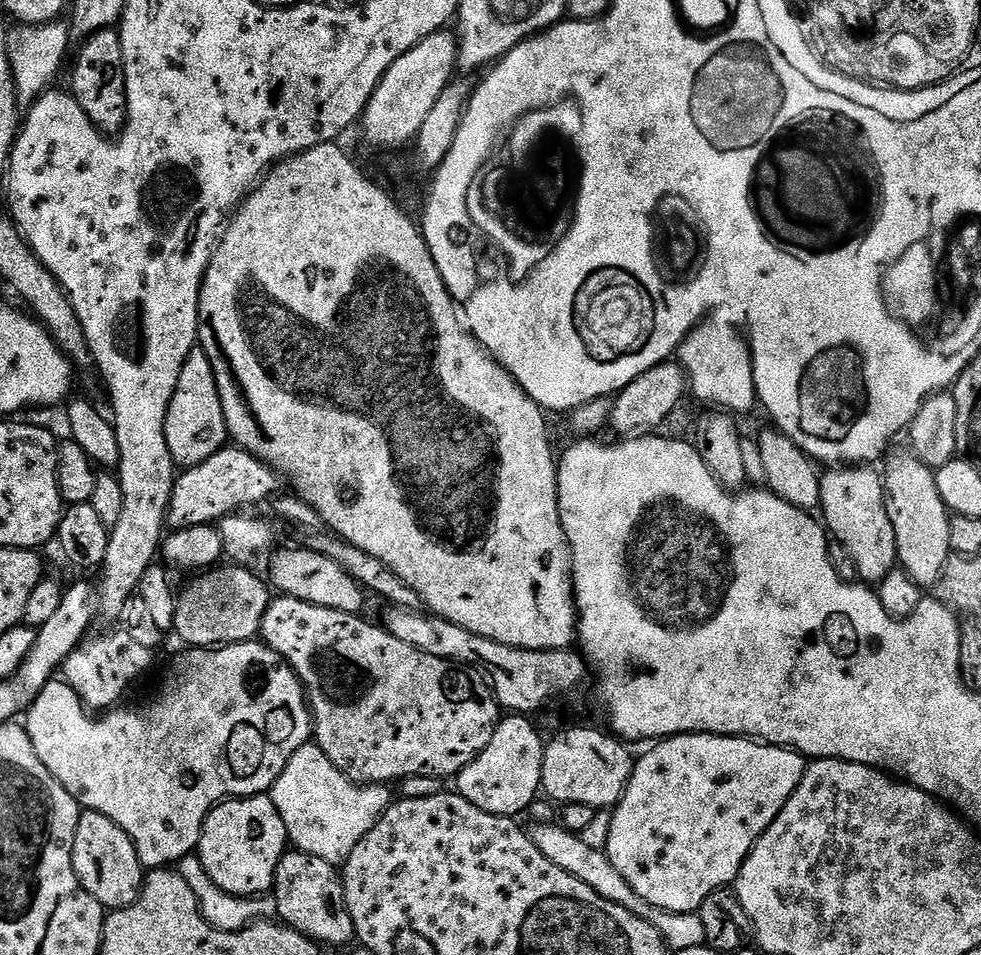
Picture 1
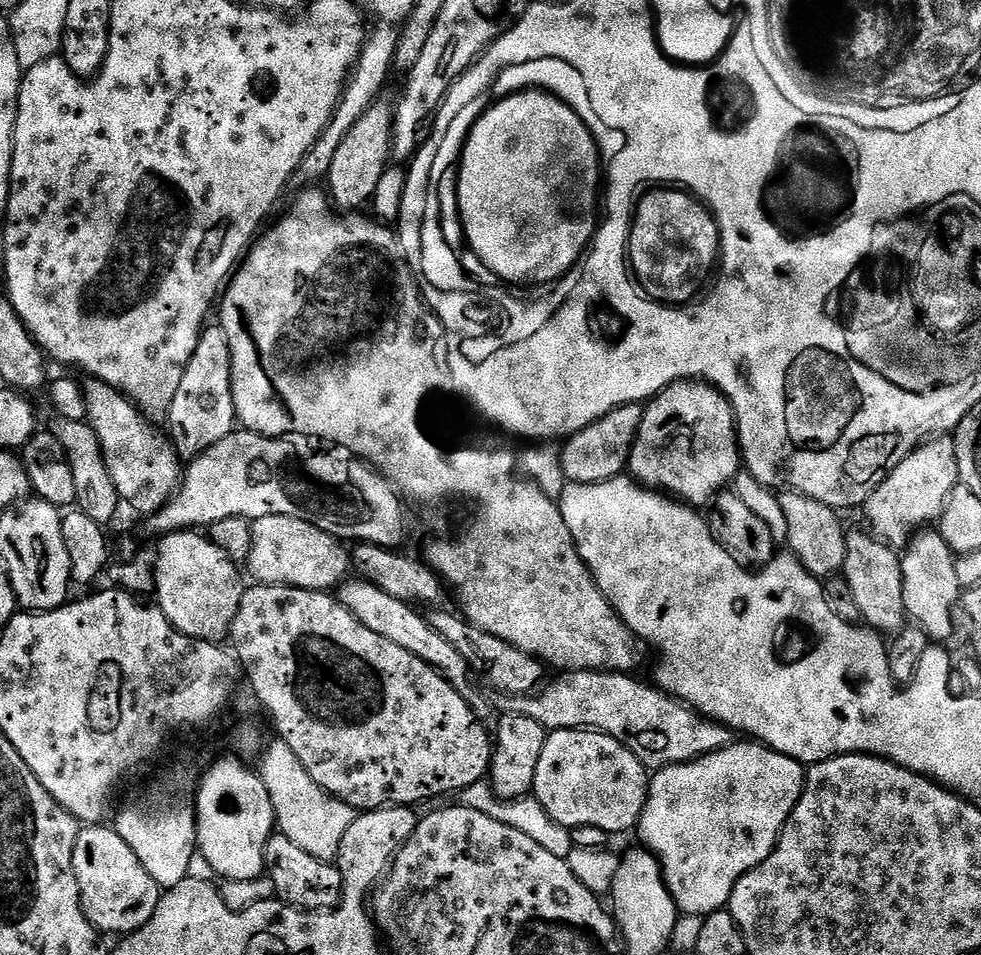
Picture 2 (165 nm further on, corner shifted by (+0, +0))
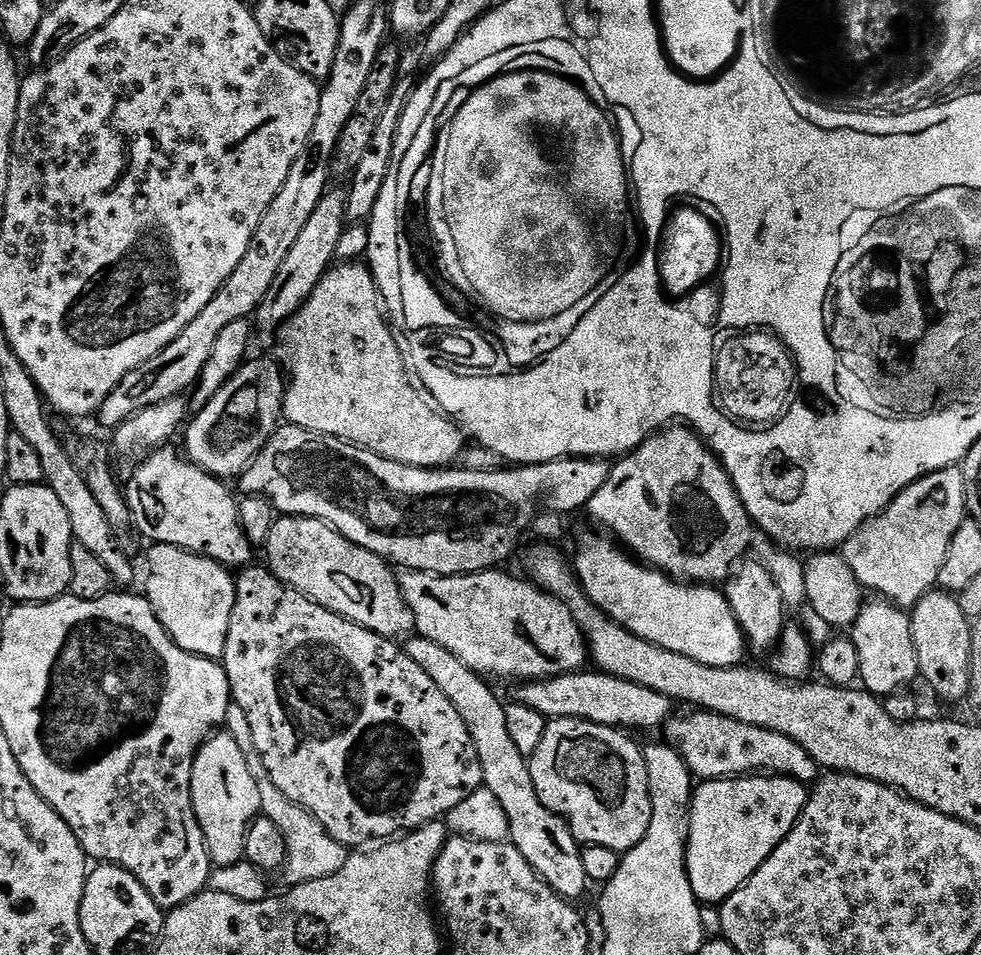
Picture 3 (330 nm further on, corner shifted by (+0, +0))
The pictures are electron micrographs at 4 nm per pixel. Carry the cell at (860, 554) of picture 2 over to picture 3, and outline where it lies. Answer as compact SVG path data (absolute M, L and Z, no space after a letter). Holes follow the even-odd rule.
M872 598L865 603L850 629L860 663L859 683L877 698L907 689L912 679L920 676L918 650L914 646L912 618L905 609L887 598Z

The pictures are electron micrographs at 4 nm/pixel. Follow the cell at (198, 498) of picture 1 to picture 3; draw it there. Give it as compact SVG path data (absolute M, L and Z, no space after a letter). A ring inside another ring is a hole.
M285 423L276 429L262 446L260 453L250 461L247 468L240 473L238 483L240 483L241 493L250 496L265 496L272 503L273 509L281 517L285 516L305 516L311 520L321 520L330 525L338 534L342 534L350 542L378 554L382 559L387 560L389 565L400 568L413 568L414 570L426 570L427 572L437 572L443 576L465 576L471 572L486 572L495 569L512 551L516 548L516 543L520 540L520 535L531 529L534 517L538 509L546 512L558 512L569 514L587 509L590 498L602 490L602 482L606 482L610 464L604 458L589 458L587 456L563 456L560 460L551 460L541 464L526 464L523 466L508 466L496 472L474 472L465 470L460 466L449 466L446 468L415 468L409 464L399 464L393 460L382 458L370 450L360 448L357 444L349 444L346 440L339 440L336 436L324 436L320 432L311 432L305 428L300 428L297 424Z

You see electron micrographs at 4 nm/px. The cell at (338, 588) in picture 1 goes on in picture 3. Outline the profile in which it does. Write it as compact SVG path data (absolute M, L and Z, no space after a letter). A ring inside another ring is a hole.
M419 634L413 635L408 642L408 656L414 658L422 670L426 670L427 676L434 678L438 690L450 698L450 706L462 714L462 722L466 722L470 738L474 738L478 762L482 762L483 787L498 798L499 805L509 819L510 842L559 896L569 902L579 901L579 896L590 888L586 870L582 870L581 845L576 843L574 834L564 819L542 806L538 790L534 790L534 778L530 778L529 757L524 756L518 746L514 746L508 733L505 701L496 697L495 690L488 685L491 683L485 677L470 670L462 658L454 658L446 646L438 646L438 642L432 642L430 638Z

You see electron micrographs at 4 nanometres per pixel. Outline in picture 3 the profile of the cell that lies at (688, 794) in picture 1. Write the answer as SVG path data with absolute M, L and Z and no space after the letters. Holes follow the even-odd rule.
M749 774L723 780L706 780L695 785L692 807L688 809L686 870L690 886L701 905L721 905L774 854L774 850L794 830L808 801L809 789L799 780L775 774Z

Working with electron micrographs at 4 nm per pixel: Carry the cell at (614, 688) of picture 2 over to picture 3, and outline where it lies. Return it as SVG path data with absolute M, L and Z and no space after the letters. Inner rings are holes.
M688 710L685 716L673 715L662 729L663 739L676 749L697 781L723 780L749 774L775 774L789 776L808 786L817 779L818 765L794 738L766 730L762 726L750 726L734 718L703 710Z

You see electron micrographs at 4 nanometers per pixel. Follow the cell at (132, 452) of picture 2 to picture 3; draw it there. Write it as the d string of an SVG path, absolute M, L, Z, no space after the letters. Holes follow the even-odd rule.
M160 446L149 451L148 456L132 472L132 477L126 482L126 495L128 509L132 515L135 531L140 532L152 544L169 544L184 548L188 552L197 552L211 560L217 560L225 566L244 566L254 552L254 546L244 537L240 526L238 510L236 509L237 497L232 497L232 492L227 488L225 481L219 476L212 476L202 470L191 460L185 458L179 451L175 452L172 446Z

